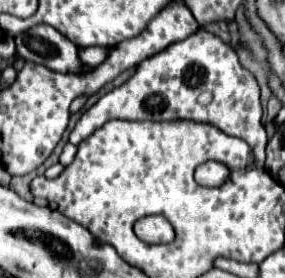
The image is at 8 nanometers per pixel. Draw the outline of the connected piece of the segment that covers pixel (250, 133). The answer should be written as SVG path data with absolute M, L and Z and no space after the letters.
M197 30L193 36L143 60L125 84L107 92L81 116L69 136L69 142L77 146L105 122L115 118L155 122L193 120L199 124L211 124L229 136L245 140L253 148L257 166L263 168L267 134L261 124L261 116L263 110L255 76L241 66L237 52L219 36L207 30Z

